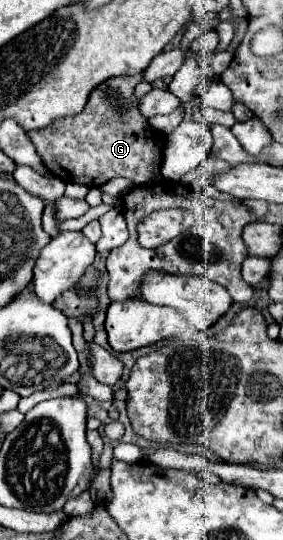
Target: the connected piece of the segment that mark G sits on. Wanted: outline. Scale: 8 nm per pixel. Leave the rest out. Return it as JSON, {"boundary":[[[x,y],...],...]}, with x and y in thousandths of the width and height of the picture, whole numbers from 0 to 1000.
{"boundary":[[[505,137],[463,144],[385,144],[364,159],[343,159],[322,170],[286,211],[223,219],[223,226],[194,226],[194,233],[173,233],[166,241],[95,244],[159,311],[223,337],[272,337],[314,348],[350,348],[413,326],[456,330],[477,341],[512,341],[534,330],[527,304],[541,281],[576,270],[576,252],[519,241],[512,219],[484,204],[491,189],[470,178],[470,163],[498,148]]]}

